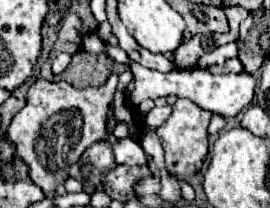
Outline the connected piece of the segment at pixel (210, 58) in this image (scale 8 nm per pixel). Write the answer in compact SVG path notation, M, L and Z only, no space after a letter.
M227 43L227 45L221 45L209 53L205 53L201 59L199 59L199 67L209 67L209 65L223 65L229 57L237 57L237 45L235 43Z

